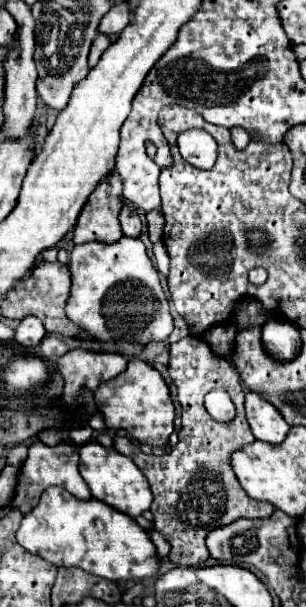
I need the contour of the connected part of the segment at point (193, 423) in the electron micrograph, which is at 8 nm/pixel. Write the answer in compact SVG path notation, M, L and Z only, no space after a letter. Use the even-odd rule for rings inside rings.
M186 336L180 342L170 344L168 374L178 388L178 402L182 406L182 428L178 432L178 438L180 438L178 444L166 456L148 456L148 454L138 454L138 444L134 444L130 438L114 436L114 448L118 452L130 456L150 484L150 490L154 494L154 502L150 508L150 512L154 514L154 530L164 534L164 538L170 542L170 546L172 546L172 550L168 554L170 562L180 564L180 566L200 566L202 562L206 562L210 558L206 544L204 544L204 538L212 528L222 526L222 524L230 524L236 518L266 518L274 512L274 508L268 502L258 502L258 500L248 498L248 494L238 486L234 472L230 470L228 456L234 450L238 450L240 446L254 442L254 436L252 436L250 426L248 426L246 416L244 416L244 394L246 394L246 390L244 390L240 374L232 366L232 362L226 362L224 358L214 358L214 354L210 354L210 350L202 338ZM214 388L226 390L230 394L234 406L236 406L236 418L228 424L216 422L208 414L208 410L204 408L204 396Z

